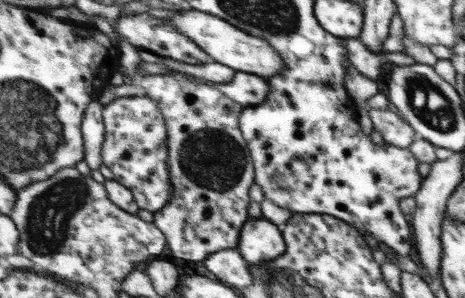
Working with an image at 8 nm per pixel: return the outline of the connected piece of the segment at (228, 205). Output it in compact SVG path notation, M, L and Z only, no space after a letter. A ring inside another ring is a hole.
M155 74L139 80L146 95L160 103L169 125L170 168L176 187L170 205L156 213L154 221L168 236L172 256L187 261L205 262L209 257L229 249L239 249L245 224L250 220L251 187L256 184L256 164L248 140L241 129L245 107L231 99L219 87L190 79L185 74Z

